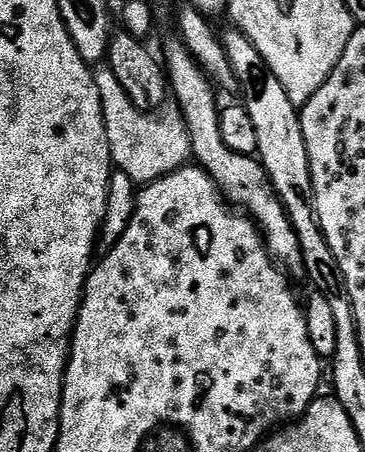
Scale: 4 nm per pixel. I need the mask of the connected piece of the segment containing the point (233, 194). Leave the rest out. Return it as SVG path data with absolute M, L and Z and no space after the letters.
M174 43L167 48L165 71L170 91L173 93L173 100L179 103L179 108L183 111L183 120L187 123L185 131L191 141L191 150L198 167L204 168L210 174L220 193L232 205L240 204L240 206L235 206L238 206L250 219L255 221L263 237L263 242L267 246L267 251L271 253L272 260L282 265L288 273L302 273L305 265L303 263L301 236L297 228L295 232L290 218L287 217L286 210L283 209L284 201L271 187L267 178L267 171L258 159L242 156L229 150L229 146L225 146L219 125L221 108L220 105L215 105L214 90L216 91L216 89L196 62L195 57L188 52L186 44Z

